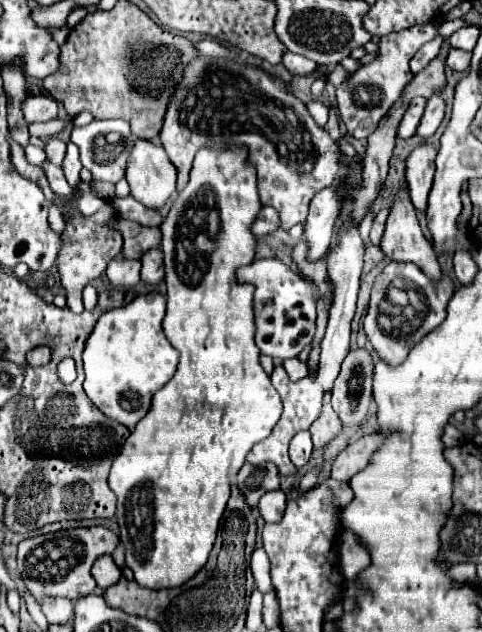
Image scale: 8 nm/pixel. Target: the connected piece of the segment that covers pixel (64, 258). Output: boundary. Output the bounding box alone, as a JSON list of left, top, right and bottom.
[56,206,122,314]

